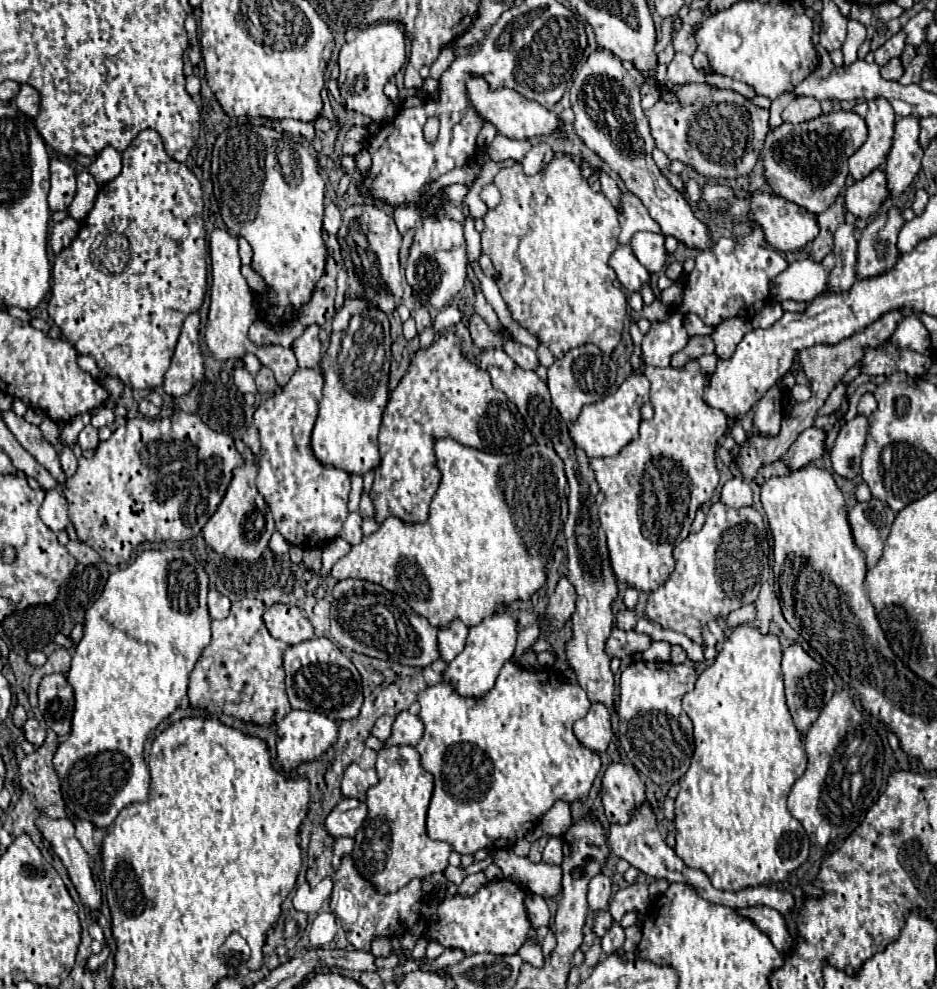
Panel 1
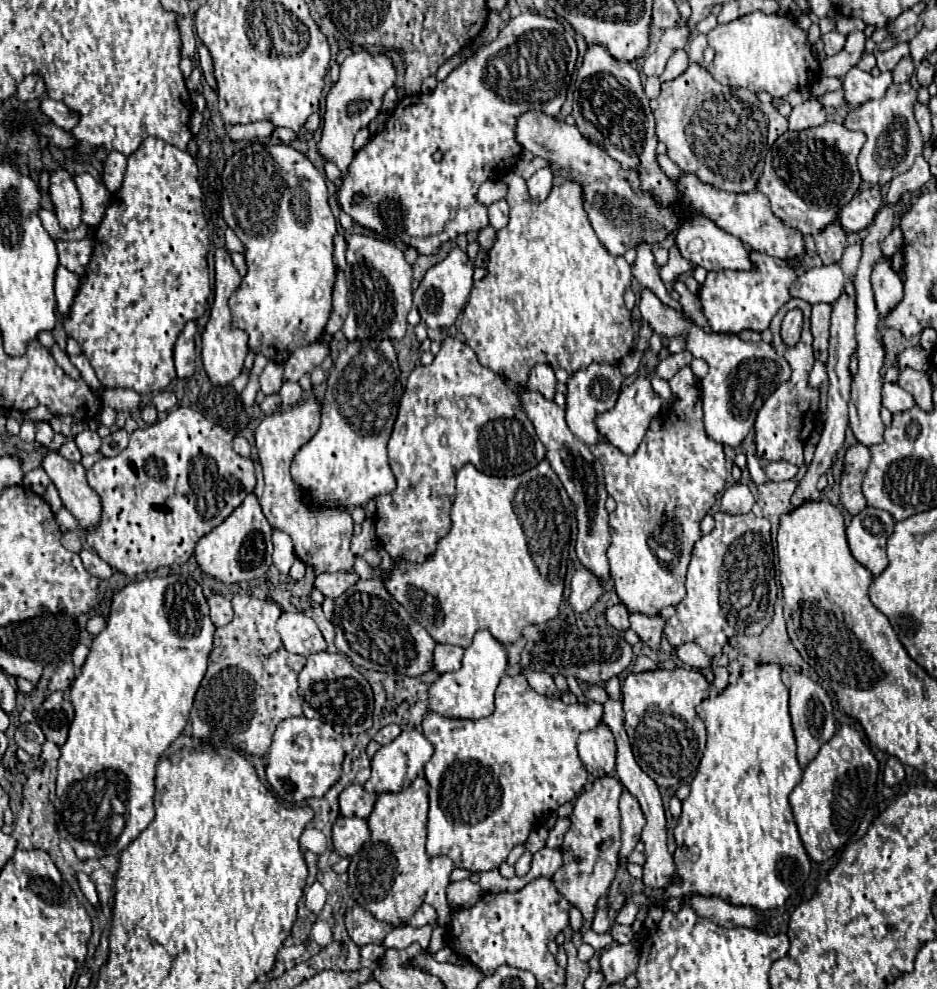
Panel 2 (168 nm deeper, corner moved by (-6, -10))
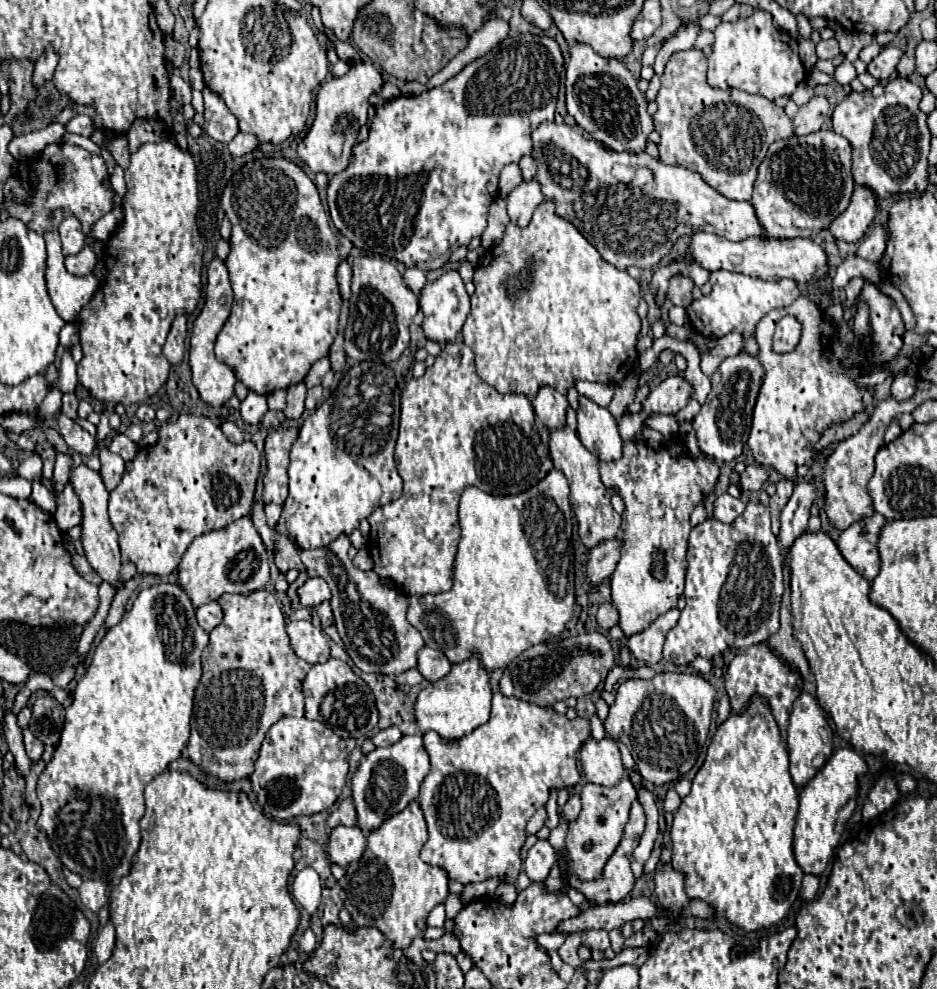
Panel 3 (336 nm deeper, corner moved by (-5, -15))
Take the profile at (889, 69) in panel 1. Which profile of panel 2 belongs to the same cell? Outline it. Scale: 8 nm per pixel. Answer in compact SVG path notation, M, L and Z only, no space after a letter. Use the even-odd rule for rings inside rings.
M903 57L897 63L897 67L893 69L893 83L905 83L905 81L909 81L911 75L913 75L913 71L915 71L915 67L913 67L911 57Z

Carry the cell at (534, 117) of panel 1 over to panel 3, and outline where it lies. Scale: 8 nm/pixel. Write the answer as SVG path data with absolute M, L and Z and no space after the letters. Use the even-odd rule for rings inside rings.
M544 122L534 134L534 152L532 158L538 164L538 182L546 200L556 204L556 214L568 220L598 252L600 256L614 264L618 270L628 266L638 266L642 270L652 270L674 246L674 242L684 234L694 232L714 232L726 240L744 240L750 236L766 236L760 226L756 212L750 202L736 202L724 198L712 186L704 182L698 172L692 172L682 166L668 166L646 152L612 152L604 144L592 140L584 128Z

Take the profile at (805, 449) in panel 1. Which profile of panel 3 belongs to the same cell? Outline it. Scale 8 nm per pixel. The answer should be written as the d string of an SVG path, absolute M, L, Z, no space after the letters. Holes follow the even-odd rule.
M750 464L750 466L746 466L746 470L740 474L738 486L740 486L742 490L756 492L756 490L760 490L760 486L762 486L766 480L768 480L768 472L766 472L762 466L758 466L758 464Z

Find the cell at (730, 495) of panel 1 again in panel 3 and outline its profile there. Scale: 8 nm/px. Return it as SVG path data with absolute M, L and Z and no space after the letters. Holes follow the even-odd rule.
M720 494L714 502L714 518L720 522L734 522L744 512L744 502L738 498L732 498L730 494Z

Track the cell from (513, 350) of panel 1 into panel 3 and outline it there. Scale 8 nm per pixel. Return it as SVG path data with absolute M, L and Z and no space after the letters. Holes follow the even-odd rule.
M542 386L538 396L532 400L532 406L536 410L536 416L542 420L542 424L548 430L566 426L566 410L570 404L568 404L566 396L562 396L554 388Z

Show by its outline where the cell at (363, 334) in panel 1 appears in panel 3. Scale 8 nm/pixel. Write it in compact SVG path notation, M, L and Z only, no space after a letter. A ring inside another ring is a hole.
M374 362L354 364L338 388L326 398L314 414L310 414L298 430L298 438L290 452L290 494L284 502L282 516L276 530L288 536L296 548L322 548L340 534L350 534L360 520L368 518L378 506L390 504L402 496L402 478L394 462L394 444L398 438L400 404L392 402L396 392L396 378L390 366Z

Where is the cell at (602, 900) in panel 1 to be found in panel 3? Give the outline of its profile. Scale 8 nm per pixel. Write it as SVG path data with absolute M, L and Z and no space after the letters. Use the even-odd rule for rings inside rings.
M588 930L582 934L582 942L590 950L598 950L598 952L604 952L610 946L610 938L606 930Z

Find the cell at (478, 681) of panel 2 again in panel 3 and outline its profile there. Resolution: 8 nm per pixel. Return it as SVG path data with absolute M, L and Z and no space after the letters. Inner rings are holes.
M472 656L470 660L464 660L460 664L454 664L450 674L440 678L438 682L428 684L416 698L414 714L416 724L422 734L434 730L446 740L458 740L466 734L470 734L474 728L482 726L490 718L490 672L486 672L478 660L478 656Z

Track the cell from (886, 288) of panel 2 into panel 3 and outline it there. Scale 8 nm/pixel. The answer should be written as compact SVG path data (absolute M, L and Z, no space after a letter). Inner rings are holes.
M868 282L862 288L860 300L868 304L870 346L864 346L856 338L852 348L842 342L836 326L814 312L816 306L810 304L808 296L796 298L788 308L776 308L768 312L768 316L764 316L764 320L760 320L756 326L756 340L760 346L758 360L764 364L764 380L760 384L760 396L756 398L752 430L748 438L748 446L756 464L770 466L784 478L796 480L796 468L800 464L808 468L816 464L816 442L822 438L822 432L834 424L850 420L852 414L862 412L872 402L870 390L856 382L858 376L866 374L866 370L860 366L868 362L874 366L870 370L882 370L900 352L906 330L894 302L874 284ZM786 314L798 318L802 324L802 336L792 352L776 354L772 350L774 326Z

